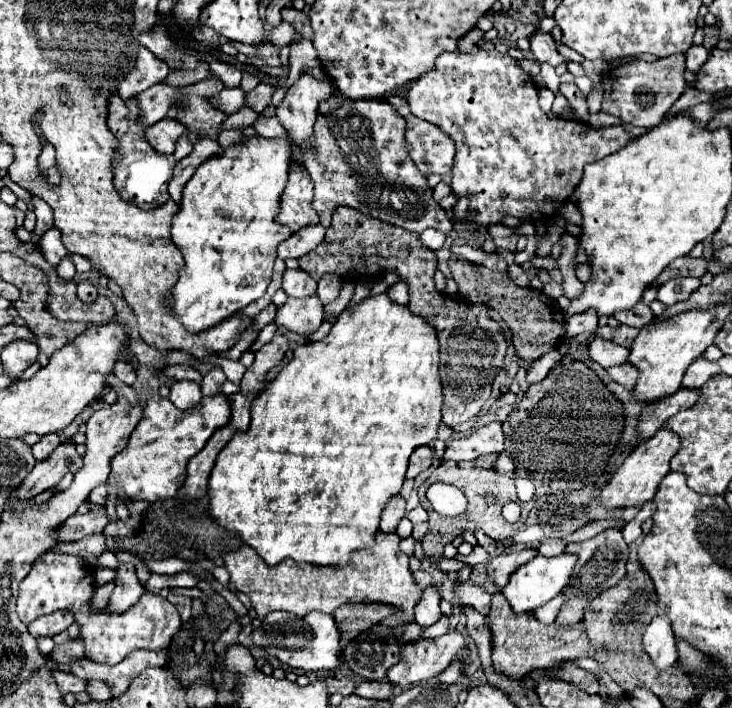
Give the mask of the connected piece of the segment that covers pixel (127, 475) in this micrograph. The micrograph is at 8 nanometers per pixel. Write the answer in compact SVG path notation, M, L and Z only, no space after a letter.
M148 394L142 420L130 434L126 448L112 458L112 472L106 484L126 492L126 496L132 496L134 500L156 502L176 496L186 478L188 460L204 448L218 428L228 424L230 412L230 400L226 394L212 398L204 396L200 404L188 410L178 410L160 394Z

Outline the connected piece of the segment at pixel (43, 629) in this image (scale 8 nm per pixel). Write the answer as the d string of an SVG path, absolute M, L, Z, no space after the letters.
M54 612L50 616L40 616L32 624L28 624L28 632L34 638L42 638L42 636L52 638L52 636L64 632L70 624L74 624L72 612Z

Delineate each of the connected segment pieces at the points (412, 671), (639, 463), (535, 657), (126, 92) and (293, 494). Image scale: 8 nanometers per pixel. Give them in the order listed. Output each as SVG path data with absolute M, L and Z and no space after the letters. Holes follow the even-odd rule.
M448 632L438 638L404 644L400 650L400 662L388 670L388 680L396 686L432 680L450 666L456 654L462 658L468 654L464 636L460 632Z
M660 428L660 432L656 432L656 436L652 436L652 440L640 442L628 454L628 458L622 462L622 466L612 474L608 484L604 486L604 490L600 494L602 506L606 510L612 510L612 508L642 506L642 504L650 502L656 494L660 480L670 472L670 460L678 452L678 448L680 448L680 438L678 438L678 434L674 434L668 428Z
M502 592L492 596L492 606L486 616L486 624L492 634L492 666L496 672L520 680L522 676L530 674L532 670L546 670L562 660L574 660L580 656L596 656L598 650L590 646L590 640L586 640L584 624L574 624L568 628L558 626L546 626L540 624L532 614L516 614L508 608L508 602ZM498 634L500 642L498 642ZM508 634L508 636L506 636Z
M140 46L136 66L124 80L120 80L118 94L120 98L136 98L140 92L162 82L168 76L168 72L170 68L168 64L164 64L164 60L160 60L158 56L152 56L152 52Z
M388 294L372 296L362 300L354 310L344 310L334 322L330 334L312 344L298 346L294 358L280 370L280 374L264 388L264 392L252 404L252 422L248 432L236 434L218 454L216 464L208 478L208 498L210 498L210 516L226 528L230 534L238 536L250 548L254 548L262 560L270 566L292 558L294 562L312 562L314 566L346 566L350 554L364 546L372 546L372 540L380 528L380 514L386 504L400 492L408 468L408 458L414 448L430 444L440 426L440 408L442 408L442 384L438 376L438 340L436 330L428 326L426 320L414 316L408 306L394 304Z

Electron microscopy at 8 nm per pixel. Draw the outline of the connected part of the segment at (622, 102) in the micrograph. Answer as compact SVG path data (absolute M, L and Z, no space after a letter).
M672 54L668 58L660 58L654 62L630 62L620 68L608 70L602 78L602 112L612 114L622 122L634 126L658 126L664 120L670 106L680 98L680 94L686 88L684 70L684 54Z

